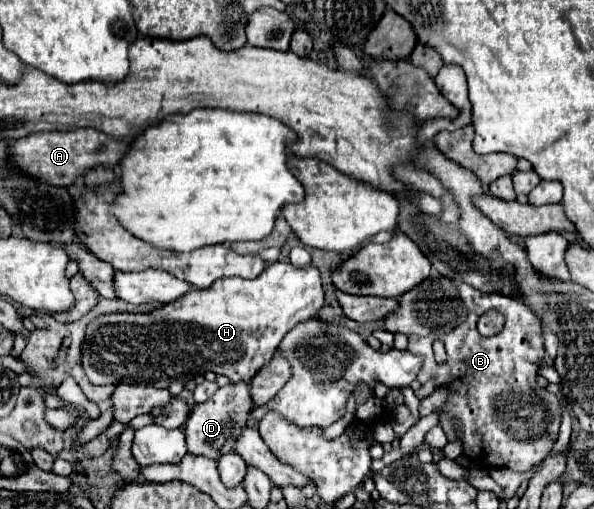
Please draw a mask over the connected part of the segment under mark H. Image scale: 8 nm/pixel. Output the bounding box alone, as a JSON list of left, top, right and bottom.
[81,263,325,389]

